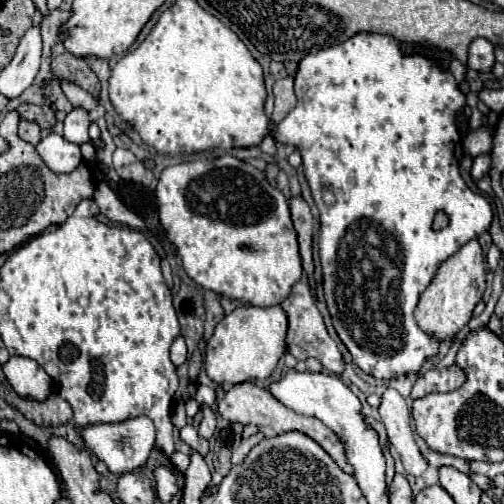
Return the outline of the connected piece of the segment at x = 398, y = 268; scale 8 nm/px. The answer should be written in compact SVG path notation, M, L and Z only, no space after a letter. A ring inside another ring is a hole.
M357 34L349 38L347 42L339 46L325 48L317 54L309 54L299 62L299 70L295 74L295 94L297 94L297 106L277 124L277 128L271 128L271 134L275 140L283 144L291 144L301 150L303 154L303 174L307 178L307 184L311 188L313 200L319 208L319 220L321 220L321 232L319 232L319 258L321 258L321 270L323 270L323 292L325 302L333 320L333 326L341 338L341 342L347 346L347 350L353 356L353 362L373 378L397 378L407 376L413 372L419 372L423 362L437 354L439 342L425 334L415 318L413 310L419 302L419 296L433 280L439 264L443 264L447 258L451 258L463 244L467 244L473 238L479 238L485 230L489 230L493 220L491 204L471 188L467 188L465 180L459 174L459 162L463 158L463 146L461 136L455 124L455 114L465 106L465 94L459 90L459 84L455 82L453 74L447 70L441 70L433 60L427 60L423 56L403 56L397 40L393 36L383 34ZM329 190L333 194L333 204L325 204L323 194ZM439 210L449 212L449 224L441 230L433 230L433 218Z

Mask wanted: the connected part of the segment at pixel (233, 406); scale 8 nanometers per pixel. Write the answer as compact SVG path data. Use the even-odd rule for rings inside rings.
M241 382L241 384L233 384L225 396L219 400L219 406L217 406L217 412L221 418L229 420L229 422L239 422L239 424L255 424L259 428L263 426L269 426L273 428L277 434L283 434L283 432L289 432L289 430L297 430L297 432L303 432L307 434L309 438L313 438L345 472L353 474L353 468L349 468L349 464L345 464L345 452L341 448L341 440L337 440L337 436L333 436L333 432L329 432L329 428L325 428L325 424L321 424L319 420L313 420L311 416L301 416L289 408L285 408L279 400L273 398L273 394L265 388L259 388L255 386L253 382Z

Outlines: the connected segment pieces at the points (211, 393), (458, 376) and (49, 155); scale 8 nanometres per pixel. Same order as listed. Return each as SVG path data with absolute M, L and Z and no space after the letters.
M199 386L197 394L195 394L195 400L197 400L199 404L211 406L211 404L215 404L215 390L209 388L209 386Z
M457 366L449 368L433 368L421 374L411 390L411 398L423 398L431 392L451 392L457 390L465 382L465 372Z
M53 132L37 144L37 152L53 172L73 172L83 162L79 146L65 142L63 136Z

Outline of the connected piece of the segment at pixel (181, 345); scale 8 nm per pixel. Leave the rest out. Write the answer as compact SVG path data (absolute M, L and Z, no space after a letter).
M179 336L179 338L175 338L175 342L171 344L171 362L173 362L175 366L179 366L179 364L185 362L185 358L187 358L185 340L183 340L183 336Z

